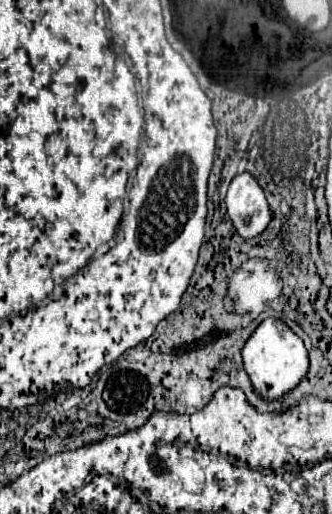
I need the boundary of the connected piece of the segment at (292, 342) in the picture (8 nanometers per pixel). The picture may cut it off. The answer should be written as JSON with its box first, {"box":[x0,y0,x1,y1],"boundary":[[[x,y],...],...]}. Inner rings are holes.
{"box":[242,319,308,401],"boundary":[[[266,319],[258,325],[252,337],[246,341],[242,349],[244,369],[254,385],[254,391],[264,401],[280,401],[284,395],[292,393],[308,373],[308,351],[300,337],[292,333],[292,329],[280,319]]]}

